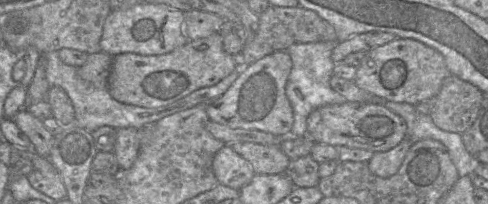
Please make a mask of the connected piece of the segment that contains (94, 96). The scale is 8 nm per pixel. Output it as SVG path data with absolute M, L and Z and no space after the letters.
M51 51L43 53L42 56L46 61L46 79L49 86L58 86L62 88L69 96L74 112L75 124L89 132L93 132L99 127L110 126L115 129L134 127L141 128L146 124L155 123L162 118L170 116L174 113L192 108L199 104L208 104L221 97L229 87L234 83L239 75L239 70L229 74L220 80L217 84L209 87L203 87L193 91L187 96L178 99L168 105L161 107L145 108L135 105L124 104L116 101L106 89L99 89L81 79L78 75L77 69L74 66L67 65L61 61L58 56L58 51Z

